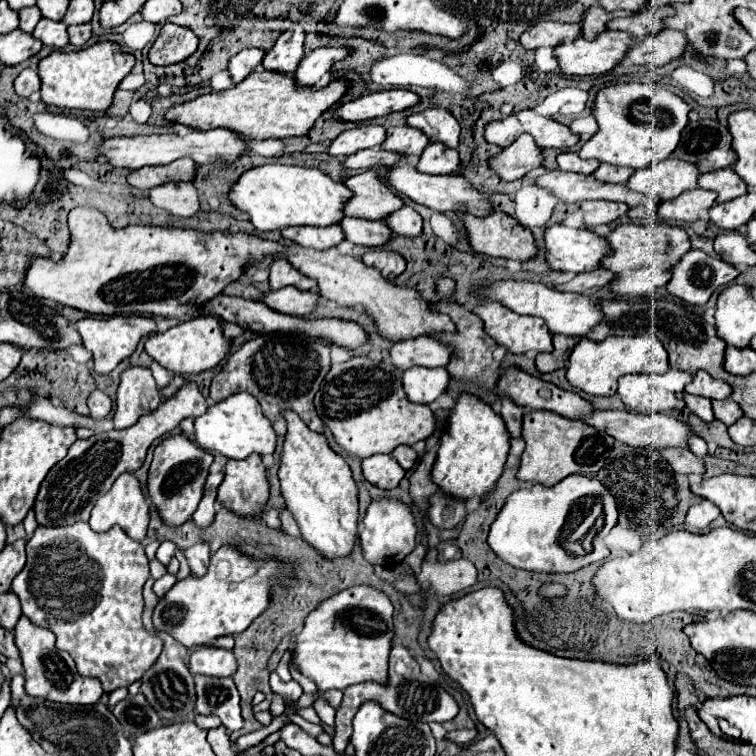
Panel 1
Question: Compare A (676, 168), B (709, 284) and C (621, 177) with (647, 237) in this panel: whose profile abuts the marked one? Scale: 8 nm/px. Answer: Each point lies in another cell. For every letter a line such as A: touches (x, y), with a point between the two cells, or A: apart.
A: apart
B: touches (674, 265)
C: apart

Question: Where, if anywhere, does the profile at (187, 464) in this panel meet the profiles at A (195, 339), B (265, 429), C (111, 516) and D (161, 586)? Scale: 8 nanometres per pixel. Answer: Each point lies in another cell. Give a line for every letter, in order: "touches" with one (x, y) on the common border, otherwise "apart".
A: apart
B: touches (202, 447)
C: touches (148, 499)
D: apart

